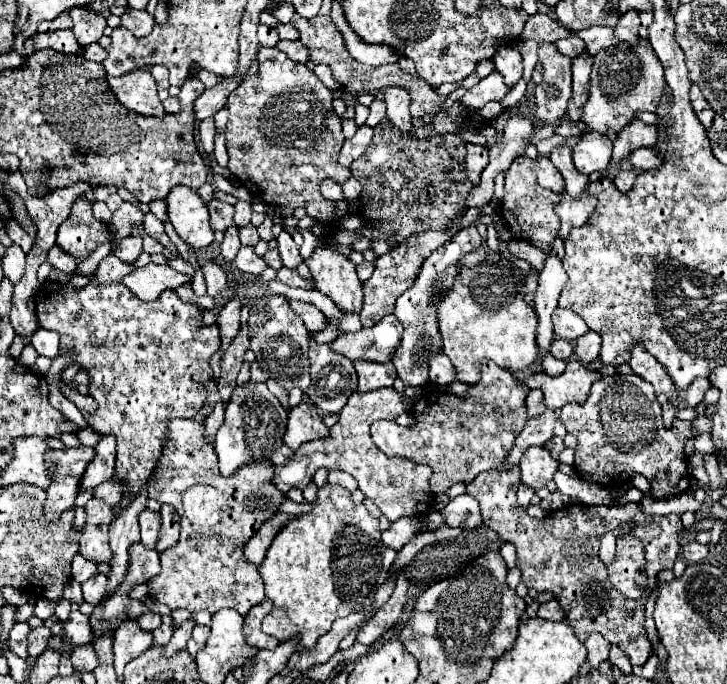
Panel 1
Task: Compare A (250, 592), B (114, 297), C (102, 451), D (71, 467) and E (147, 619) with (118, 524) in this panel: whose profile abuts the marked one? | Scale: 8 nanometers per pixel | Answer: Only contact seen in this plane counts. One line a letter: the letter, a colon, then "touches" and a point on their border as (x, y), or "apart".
A: touches (147, 489)
B: touches (131, 499)
C: apart
D: apart
E: apart

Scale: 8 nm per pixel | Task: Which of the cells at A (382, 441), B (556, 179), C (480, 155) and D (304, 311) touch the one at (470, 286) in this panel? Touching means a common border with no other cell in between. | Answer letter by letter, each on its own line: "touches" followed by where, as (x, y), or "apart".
A: touches (495, 364)
B: apart
C: apart
D: apart

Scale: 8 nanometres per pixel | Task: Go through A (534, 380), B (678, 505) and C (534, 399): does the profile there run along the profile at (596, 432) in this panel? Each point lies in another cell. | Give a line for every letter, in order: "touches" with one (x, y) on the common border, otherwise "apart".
A: touches (587, 397)
B: touches (667, 497)
C: apart

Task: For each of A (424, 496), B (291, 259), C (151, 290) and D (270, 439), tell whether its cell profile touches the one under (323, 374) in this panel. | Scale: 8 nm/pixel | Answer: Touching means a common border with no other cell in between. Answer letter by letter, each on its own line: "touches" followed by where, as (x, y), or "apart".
A: touches (347, 401)
B: apart
C: apart
D: apart

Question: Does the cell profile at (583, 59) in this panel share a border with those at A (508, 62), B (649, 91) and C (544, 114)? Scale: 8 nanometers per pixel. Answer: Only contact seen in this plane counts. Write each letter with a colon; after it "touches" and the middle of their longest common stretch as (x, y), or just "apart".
A: apart
B: touches (588, 90)
C: touches (571, 87)

